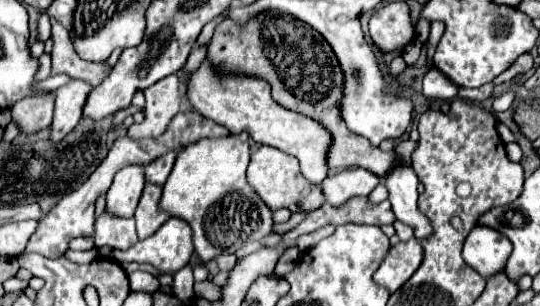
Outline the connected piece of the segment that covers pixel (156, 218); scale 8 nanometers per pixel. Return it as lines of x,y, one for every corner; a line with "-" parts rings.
147,183
145,189
143,189
141,201
139,201
137,211
135,211
139,239
145,239
145,237
153,235
169,219
169,215
159,209
161,191
163,191
163,187
155,185
155,183

